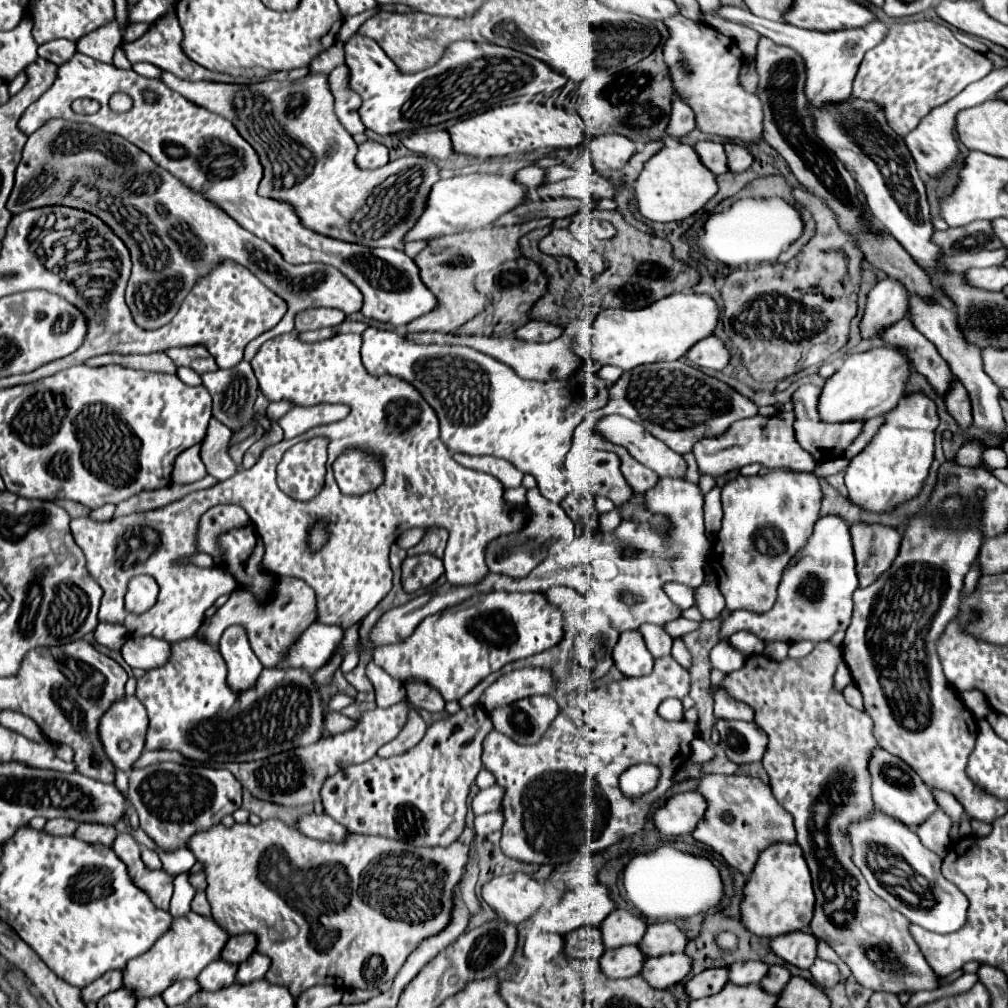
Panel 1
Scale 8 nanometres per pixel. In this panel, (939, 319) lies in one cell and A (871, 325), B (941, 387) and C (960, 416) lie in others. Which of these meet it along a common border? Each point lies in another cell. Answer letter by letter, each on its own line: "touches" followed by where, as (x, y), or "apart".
A: touches (907, 304)
B: touches (932, 344)
C: touches (968, 398)

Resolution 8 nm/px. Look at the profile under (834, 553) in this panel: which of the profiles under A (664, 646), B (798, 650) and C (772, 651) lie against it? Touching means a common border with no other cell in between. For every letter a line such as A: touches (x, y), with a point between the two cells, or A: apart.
A: apart
B: touches (802, 640)
C: touches (778, 641)

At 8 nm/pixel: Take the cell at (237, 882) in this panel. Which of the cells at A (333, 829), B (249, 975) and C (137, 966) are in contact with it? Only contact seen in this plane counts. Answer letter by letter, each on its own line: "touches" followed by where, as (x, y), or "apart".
A: touches (317, 838)
B: touches (267, 957)
C: touches (220, 925)

